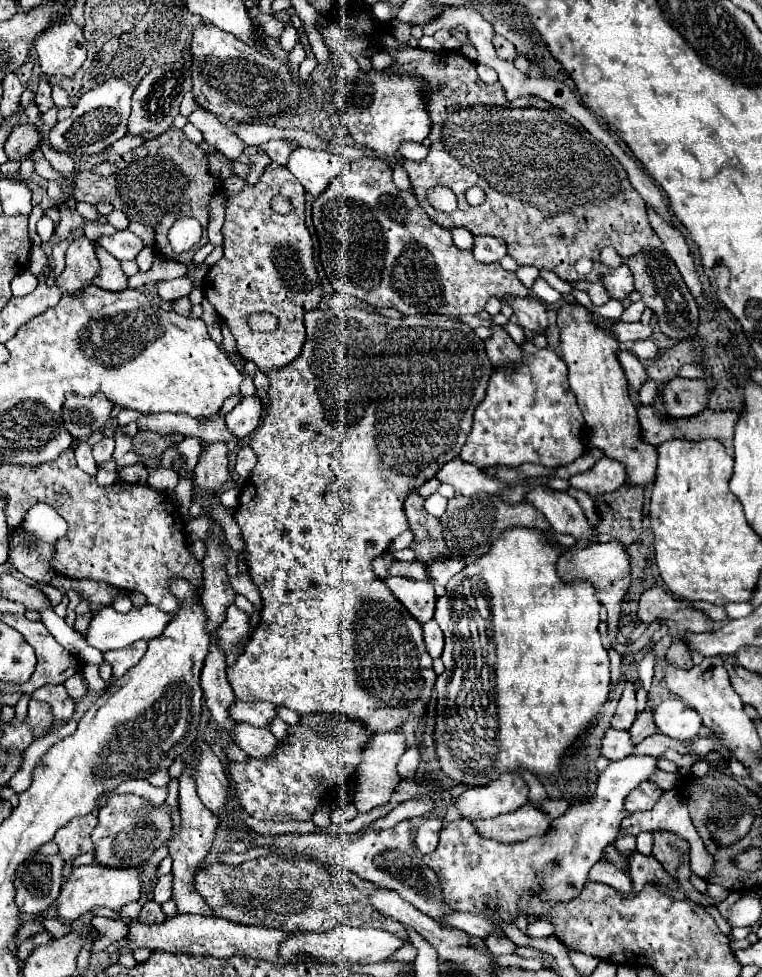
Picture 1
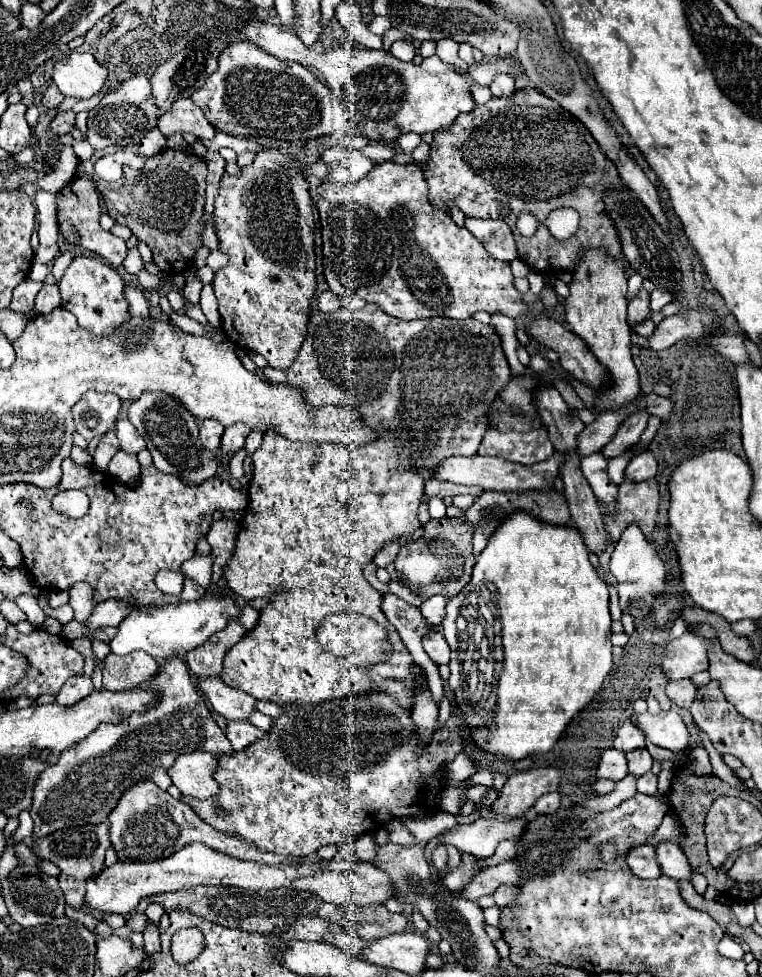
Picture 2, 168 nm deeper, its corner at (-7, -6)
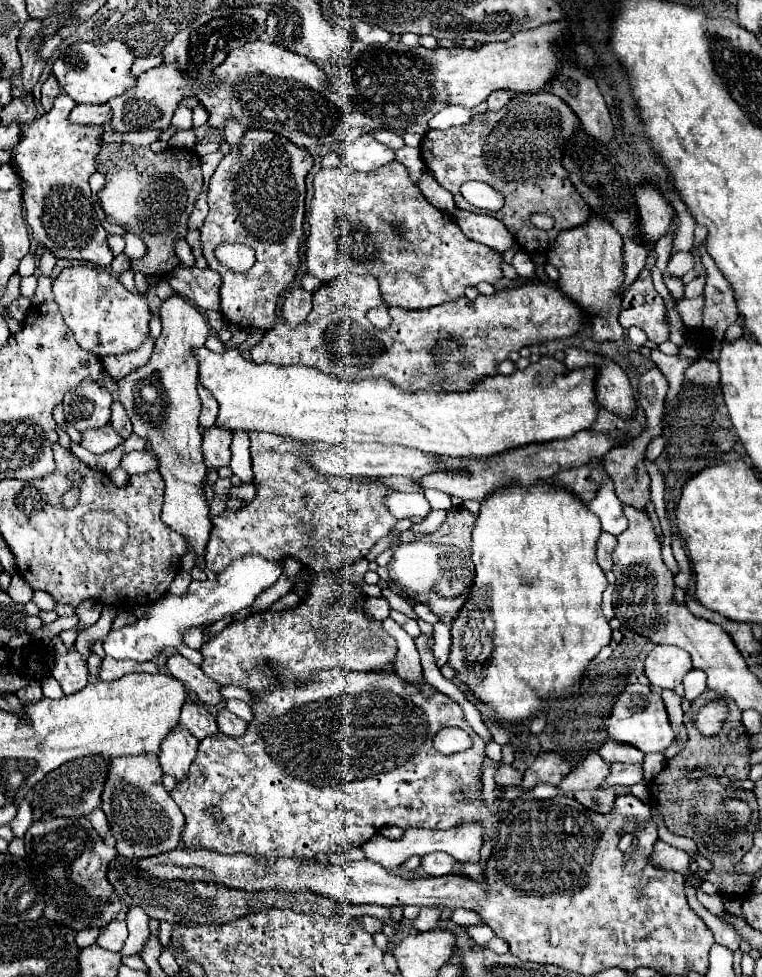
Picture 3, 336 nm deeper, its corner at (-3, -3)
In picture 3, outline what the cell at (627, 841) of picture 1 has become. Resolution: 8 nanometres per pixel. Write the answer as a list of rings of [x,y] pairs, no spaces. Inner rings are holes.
[[[657,841],[653,845],[649,861],[655,867],[661,867],[661,869],[667,869],[667,871],[677,871],[677,873],[685,875],[687,880],[700,888],[702,881],[699,878],[689,876],[691,875],[689,873],[690,857],[685,851],[681,851],[677,847],[671,847],[671,845],[663,843],[663,841]]]

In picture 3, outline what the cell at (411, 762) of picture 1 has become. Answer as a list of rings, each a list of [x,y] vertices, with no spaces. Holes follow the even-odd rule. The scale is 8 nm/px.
[[[369,597],[369,599],[365,599],[365,611],[367,611],[367,615],[371,615],[373,619],[383,621],[383,619],[389,617],[391,605],[389,605],[389,601],[387,601],[385,597]]]

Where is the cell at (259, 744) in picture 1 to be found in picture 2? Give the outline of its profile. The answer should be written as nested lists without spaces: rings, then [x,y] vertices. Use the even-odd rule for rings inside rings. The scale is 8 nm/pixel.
[[[229,720],[225,736],[231,742],[233,750],[245,750],[247,746],[251,746],[253,742],[257,742],[259,738],[263,738],[265,732],[259,730],[259,728],[255,728],[255,726],[251,726],[245,720]]]

